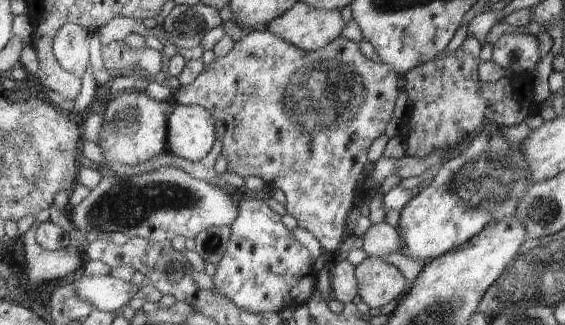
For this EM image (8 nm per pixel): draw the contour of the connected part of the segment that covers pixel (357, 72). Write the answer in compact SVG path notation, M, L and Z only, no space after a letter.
M253 29L242 40L235 42L234 48L224 58L217 57L211 64L205 65L203 71L188 86L180 86L171 100L175 105L199 105L208 110L222 127L221 136L223 138L223 150L221 155L227 162L227 172L235 173L242 178L255 176L265 181L269 188L279 188L286 197L284 212L297 220L298 227L311 232L319 240L325 251L333 252L341 248L341 242L347 236L347 216L351 214L355 206L355 188L359 182L359 174L363 172L367 164L367 150L371 144L385 132L385 124L391 120L393 108L395 108L395 98L397 98L397 74L389 67L389 64L373 62L362 54L360 44L339 37L327 47L315 51L305 51L297 48L296 45L289 44L287 40L281 40L266 29Z

